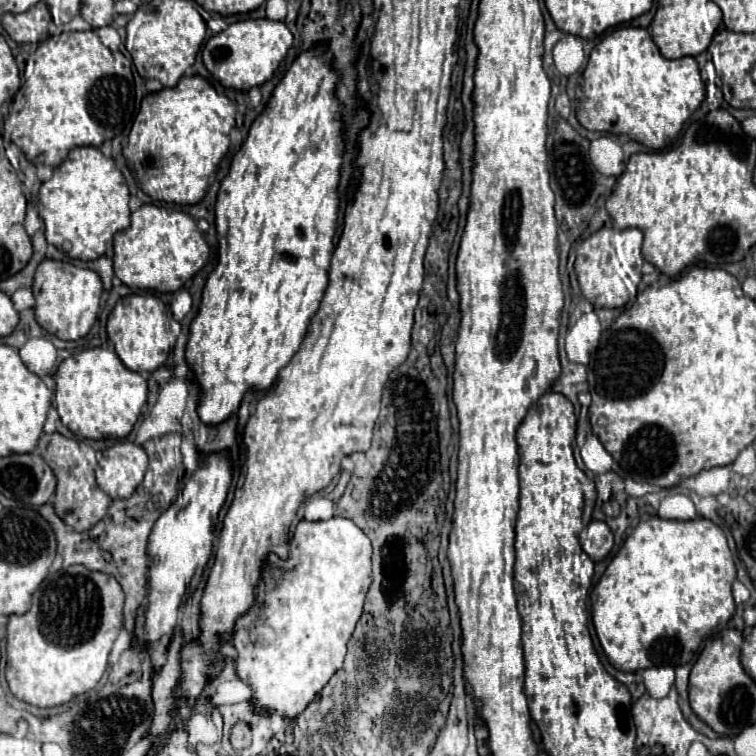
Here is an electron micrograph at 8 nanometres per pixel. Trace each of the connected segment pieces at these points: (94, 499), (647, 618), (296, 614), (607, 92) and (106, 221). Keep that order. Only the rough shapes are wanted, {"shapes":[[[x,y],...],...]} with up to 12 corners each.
{"shapes":[[[60,433],[38,451],[58,479],[56,515],[84,533],[106,515],[96,451]],[[710,519],[640,521],[590,593],[620,671],[686,665],[732,619]],[[350,519],[300,521],[236,619],[256,713],[298,717],[370,587]],[[640,27],[590,53],[576,117],[670,147],[706,95]],[[98,147],[42,183],[50,245],[106,255],[130,225],[128,185]]]}

